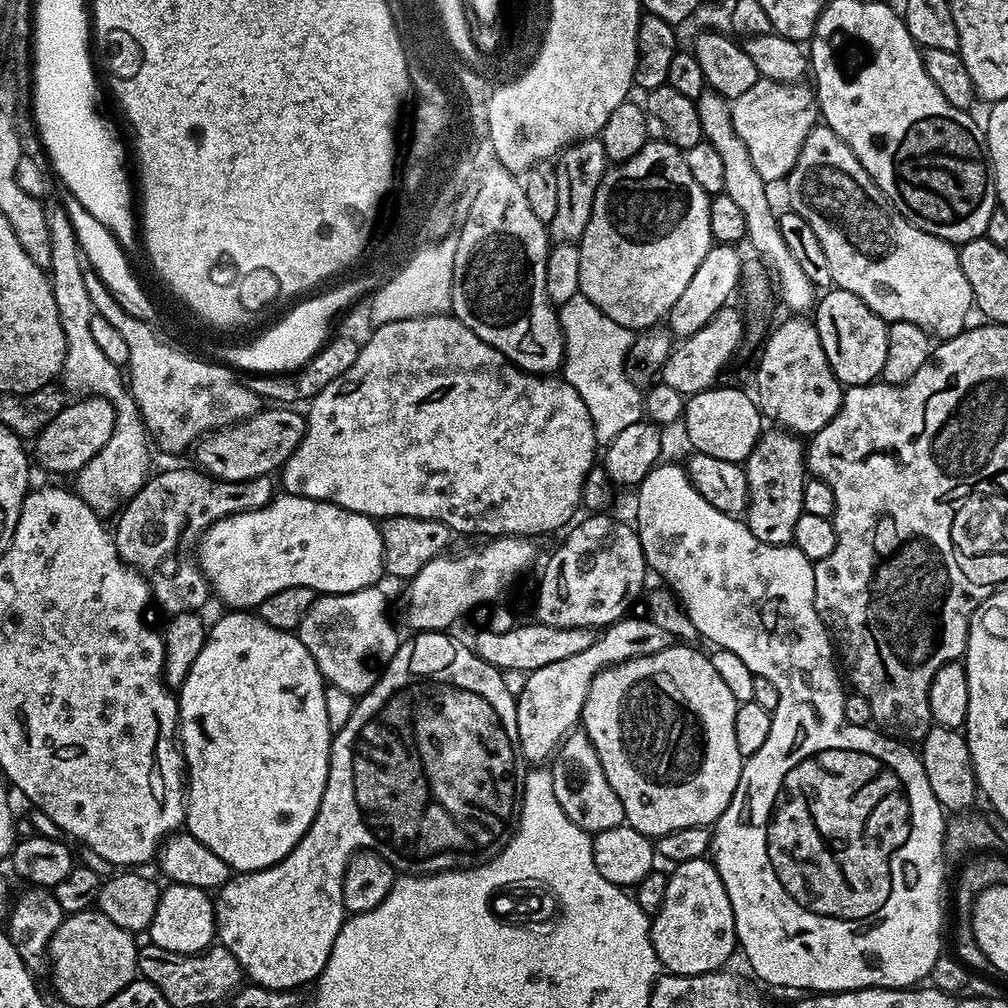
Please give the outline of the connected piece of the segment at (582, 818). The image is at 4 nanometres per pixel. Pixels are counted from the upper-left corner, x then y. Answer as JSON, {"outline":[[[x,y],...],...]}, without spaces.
{"outline":[[[573,730],[565,738],[551,761],[550,771],[558,806],[562,806],[562,810],[566,810],[566,818],[584,832],[595,834],[625,823],[622,802],[618,794],[614,794],[614,786],[606,782],[606,770],[602,770],[602,762],[598,762],[598,750],[594,750],[590,738],[582,730]]]}

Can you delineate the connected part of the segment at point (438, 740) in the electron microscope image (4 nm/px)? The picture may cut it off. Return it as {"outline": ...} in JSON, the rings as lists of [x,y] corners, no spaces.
{"outline":[[[417,632],[411,638],[413,640],[405,639],[401,643],[394,658],[381,671],[376,685],[357,699],[354,714],[350,714],[350,722],[346,722],[346,726],[342,726],[342,730],[333,735],[326,794],[322,794],[322,806],[318,806],[318,814],[314,816],[314,822],[310,824],[310,830],[306,830],[302,842],[298,842],[298,846],[282,862],[266,870],[233,875],[232,879],[227,880],[215,893],[216,940],[219,947],[230,950],[230,954],[238,958],[241,973],[253,984],[261,984],[273,992],[287,992],[303,989],[303,984],[320,979],[322,970],[330,958],[330,952],[334,950],[338,930],[342,930],[346,919],[344,875],[348,872],[348,865],[352,863],[352,858],[357,852],[371,850],[380,853],[400,874],[431,876],[433,872],[471,868],[493,859],[510,843],[516,829],[520,827],[520,815],[524,805],[526,761],[518,738],[516,696],[504,681],[507,680],[505,673],[483,661],[467,643],[464,645],[462,641],[455,640],[448,632]]]}

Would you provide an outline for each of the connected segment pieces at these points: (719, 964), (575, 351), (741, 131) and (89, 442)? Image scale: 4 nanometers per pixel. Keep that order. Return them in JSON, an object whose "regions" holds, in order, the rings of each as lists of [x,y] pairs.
{"regions":[[[[701,858],[675,865],[667,873],[668,885],[666,898],[656,916],[651,917],[652,944],[661,965],[674,976],[697,976],[707,972],[719,972],[732,955],[737,955],[736,927],[734,926],[734,910],[730,906],[730,894],[726,894],[726,886],[722,886],[722,878],[712,865],[711,859]]],[[[576,295],[559,305],[558,322],[564,331],[564,362],[562,376],[586,402],[590,418],[596,427],[596,439],[607,446],[622,434],[622,430],[641,423],[644,416],[644,396],[628,377],[628,355],[634,343],[633,329],[618,326],[614,318],[606,318],[590,298]]],[[[761,78],[746,90],[746,94],[738,94],[738,98],[731,101],[734,128],[742,142],[746,142],[746,150],[750,150],[750,158],[765,182],[772,182],[775,176],[787,177],[800,157],[800,148],[821,119],[815,91],[806,85],[804,82],[783,84]]],[[[86,396],[73,400],[76,400],[73,404],[72,401],[65,403],[59,414],[34,438],[35,463],[42,465],[49,474],[80,472],[82,466],[86,466],[86,462],[90,462],[94,453],[107,442],[112,425],[116,423],[116,412],[105,396]]]]}

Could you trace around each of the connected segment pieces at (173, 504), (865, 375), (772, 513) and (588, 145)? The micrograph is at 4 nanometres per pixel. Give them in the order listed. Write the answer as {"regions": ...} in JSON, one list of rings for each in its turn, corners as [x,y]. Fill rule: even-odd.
{"regions":[[[[192,466],[168,468],[165,472],[158,473],[157,476],[155,473],[119,513],[120,521],[117,522],[116,528],[114,527],[114,539],[120,561],[129,564],[144,577],[155,607],[157,604],[162,611],[168,612],[169,617],[187,612],[199,613],[200,607],[210,600],[210,589],[207,578],[201,571],[199,563],[194,559],[192,547],[194,549],[197,547],[198,541],[214,524],[233,517],[236,513],[266,507],[274,498],[272,482],[274,482],[272,476],[259,476],[253,480],[221,480]]],[[[833,287],[819,297],[814,308],[814,323],[818,338],[822,338],[822,350],[826,350],[826,362],[834,370],[841,384],[848,388],[875,384],[884,375],[889,321],[884,320],[858,294]]],[[[783,430],[765,431],[755,450],[748,456],[748,511],[746,523],[758,538],[767,544],[791,545],[794,528],[804,511],[806,483],[806,444],[801,437]]],[[[589,138],[569,144],[555,157],[554,167],[556,169],[554,214],[552,220],[547,221],[546,229],[555,243],[570,244],[579,241],[580,235],[586,230],[596,187],[606,171],[606,157],[602,142],[599,138]]]]}

